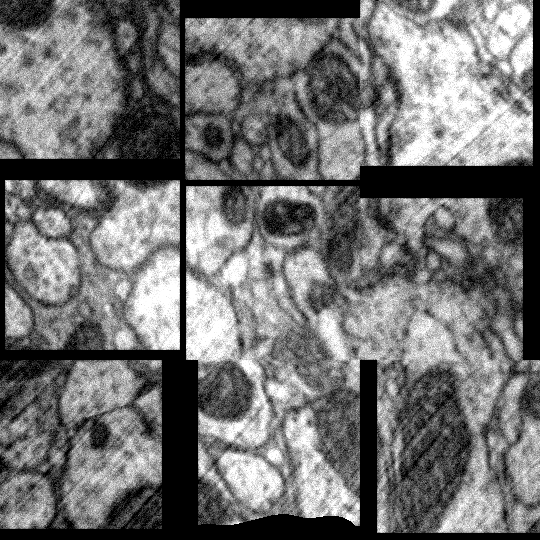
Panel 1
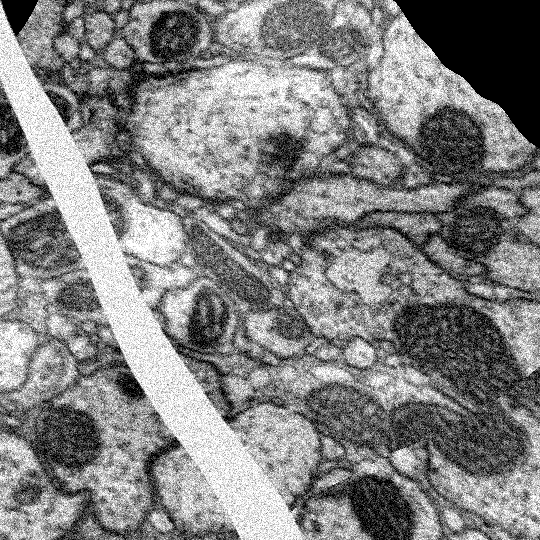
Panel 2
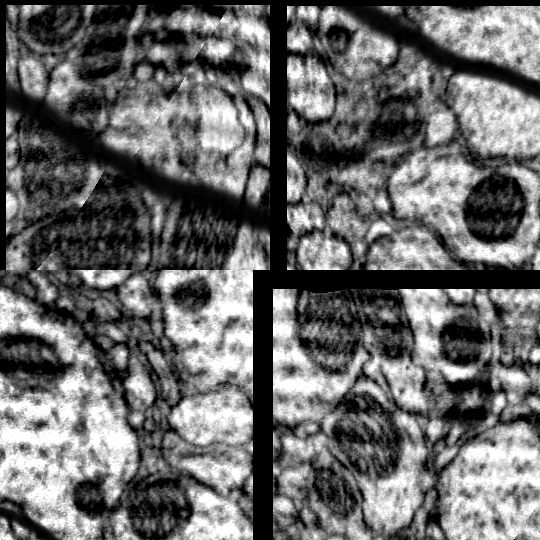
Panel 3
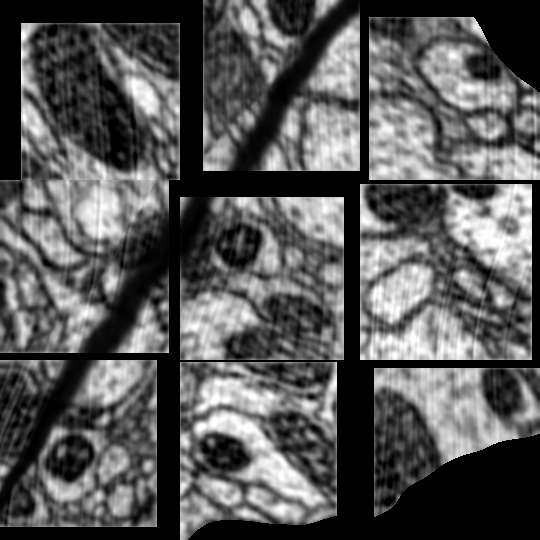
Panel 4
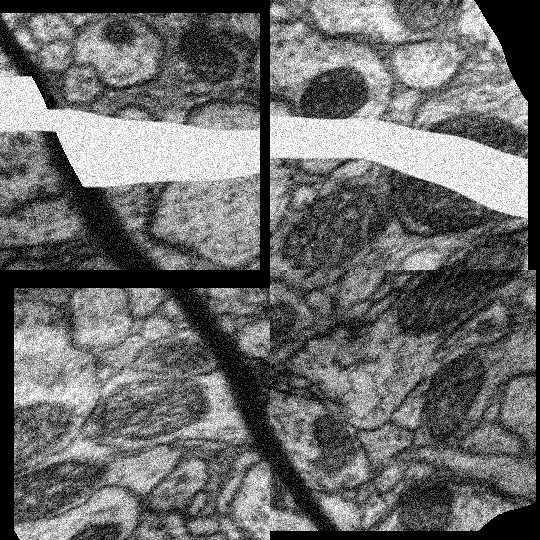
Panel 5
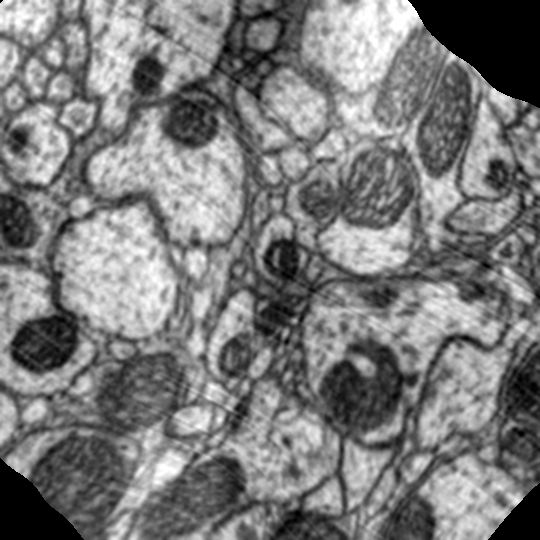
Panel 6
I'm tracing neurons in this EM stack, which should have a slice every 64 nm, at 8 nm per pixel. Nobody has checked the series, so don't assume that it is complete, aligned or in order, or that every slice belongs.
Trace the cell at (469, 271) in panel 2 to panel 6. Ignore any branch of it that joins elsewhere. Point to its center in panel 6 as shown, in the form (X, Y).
(331, 500)

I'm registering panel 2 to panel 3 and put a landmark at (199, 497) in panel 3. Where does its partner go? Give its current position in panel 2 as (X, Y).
(76, 397)

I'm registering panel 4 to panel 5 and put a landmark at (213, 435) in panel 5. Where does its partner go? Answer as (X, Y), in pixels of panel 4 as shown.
(196, 352)

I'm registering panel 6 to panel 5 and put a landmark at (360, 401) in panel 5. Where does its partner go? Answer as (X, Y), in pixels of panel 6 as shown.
(310, 435)

